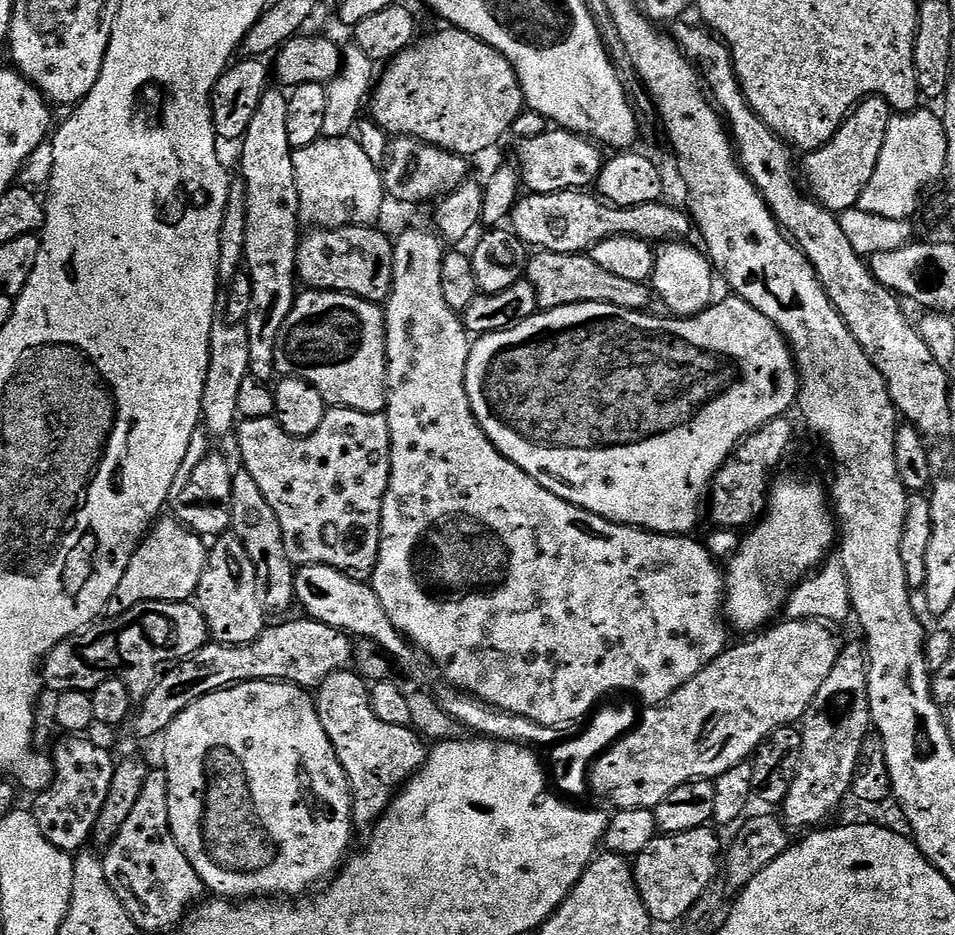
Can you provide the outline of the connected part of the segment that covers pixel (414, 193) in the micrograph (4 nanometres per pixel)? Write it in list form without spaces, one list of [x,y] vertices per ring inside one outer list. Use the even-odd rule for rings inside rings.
[[[397,135],[388,145],[388,157],[382,165],[384,190],[389,197],[404,204],[418,204],[422,200],[443,197],[459,188],[469,179],[469,161],[454,152],[445,152],[435,146],[426,146],[423,140],[414,136]]]

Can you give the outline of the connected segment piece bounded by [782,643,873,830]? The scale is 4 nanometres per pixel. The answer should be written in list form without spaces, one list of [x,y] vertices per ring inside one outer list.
[[[845,643],[841,647],[838,662],[834,662],[834,670],[830,670],[826,682],[822,682],[818,694],[814,694],[814,702],[804,715],[800,728],[802,758],[798,766],[798,774],[794,782],[790,782],[790,790],[782,805],[782,818],[791,829],[808,830],[813,826],[823,825],[827,821],[824,819],[843,802],[844,795],[847,797],[852,791],[852,779],[858,754],[862,750],[862,742],[873,727],[868,701],[868,653],[859,643],[857,644]]]

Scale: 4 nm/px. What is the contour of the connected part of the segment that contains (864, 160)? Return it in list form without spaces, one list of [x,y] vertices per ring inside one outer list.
[[[881,96],[865,97],[845,117],[839,130],[826,144],[805,155],[807,157],[804,164],[802,160],[802,176],[813,199],[837,214],[857,205],[874,174],[891,117],[892,109]]]

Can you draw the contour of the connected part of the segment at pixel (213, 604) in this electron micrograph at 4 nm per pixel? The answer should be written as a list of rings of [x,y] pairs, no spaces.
[[[228,530],[211,541],[194,600],[206,618],[213,641],[245,644],[262,634],[266,627],[266,609],[260,597],[260,577],[256,574],[256,566],[257,561],[250,558],[246,546],[242,546],[235,532]]]

